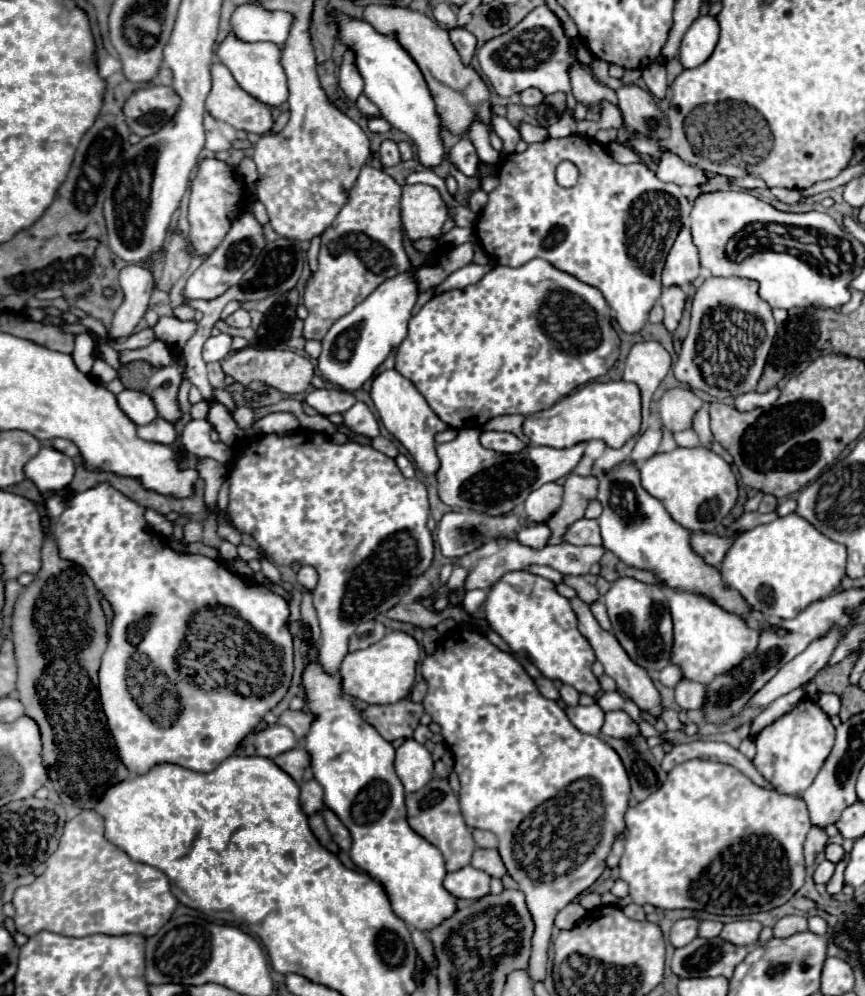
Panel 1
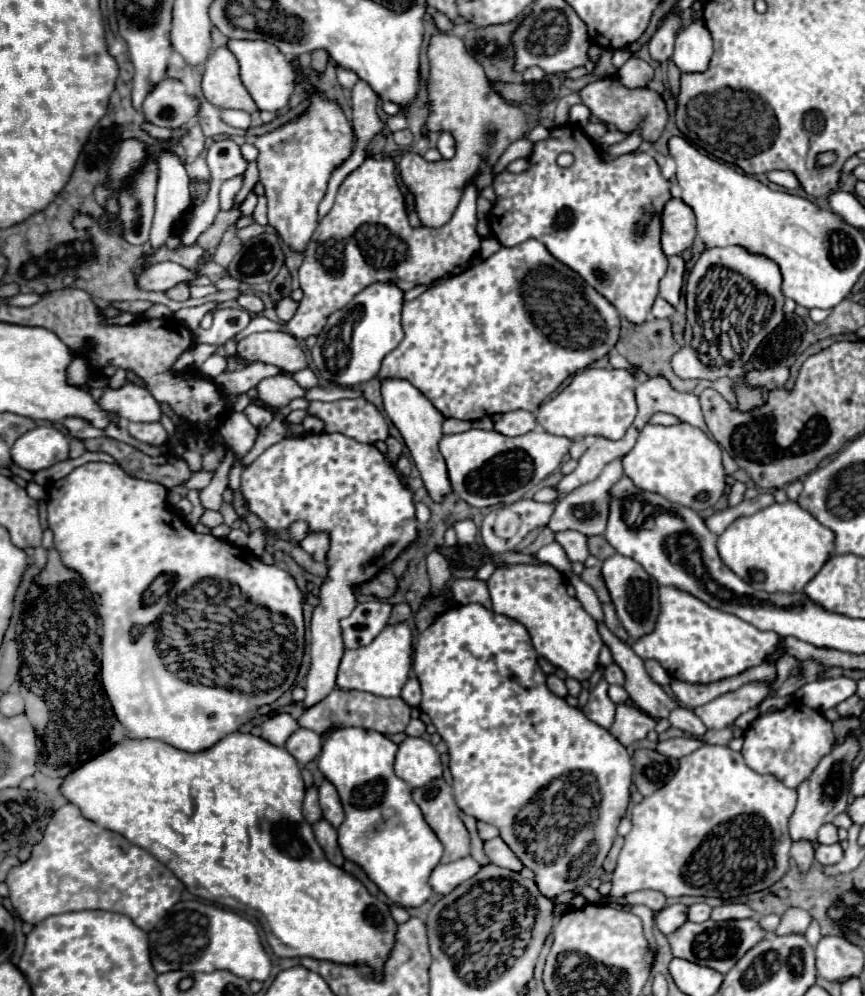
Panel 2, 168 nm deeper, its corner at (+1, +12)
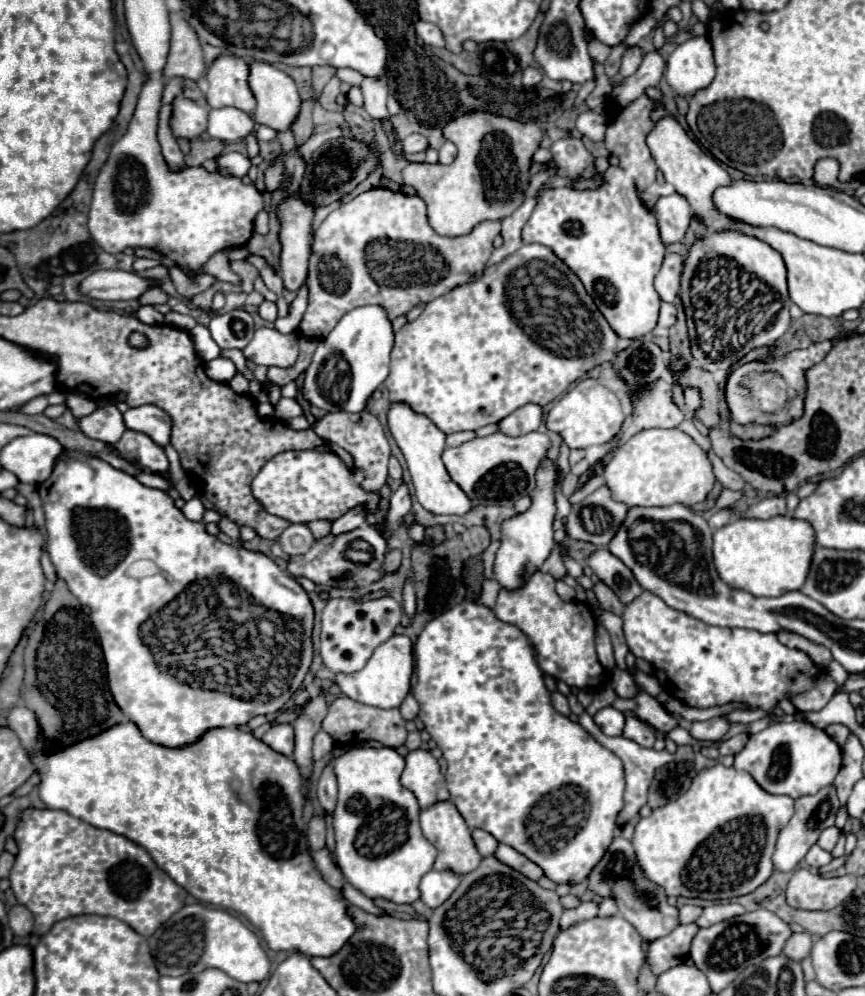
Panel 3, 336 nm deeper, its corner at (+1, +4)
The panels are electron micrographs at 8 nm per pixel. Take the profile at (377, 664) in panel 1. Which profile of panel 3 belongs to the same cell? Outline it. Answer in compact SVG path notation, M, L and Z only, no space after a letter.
M395 634L373 652L363 670L353 674L337 674L335 682L339 684L341 692L355 702L375 708L399 708L411 688L413 664L413 642L403 634Z

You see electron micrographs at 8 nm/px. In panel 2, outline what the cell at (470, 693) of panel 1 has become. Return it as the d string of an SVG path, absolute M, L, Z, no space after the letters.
M481 604L455 606L455 608L447 610L445 614L441 614L425 632L421 632L417 646L415 646L413 670L415 670L415 674L421 682L421 690L423 690L423 700L419 706L423 712L427 712L431 716L439 736L443 738L443 742L447 742L447 748L449 748L449 768L453 774L453 796L455 796L457 806L465 814L469 814L481 822L493 824L499 830L503 842L515 852L515 856L523 862L523 866L533 870L535 884L545 898L555 900L559 894L575 892L577 886L581 890L593 878L597 878L601 872L603 860L613 844L613 838L617 836L617 826L627 812L629 794L631 794L631 774L633 774L631 756L629 756L627 748L619 740L615 740L615 736L611 736L605 728L587 720L579 708L569 706L563 698L559 698L547 690L545 674L537 664L537 654L533 650L527 630L519 622L515 622L507 616L495 614L493 610L483 608Z

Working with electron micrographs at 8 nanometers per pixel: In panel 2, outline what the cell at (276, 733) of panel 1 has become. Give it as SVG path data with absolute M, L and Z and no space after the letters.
M275 714L261 724L261 730L263 730L261 738L275 746L283 746L297 728L299 724L291 714Z

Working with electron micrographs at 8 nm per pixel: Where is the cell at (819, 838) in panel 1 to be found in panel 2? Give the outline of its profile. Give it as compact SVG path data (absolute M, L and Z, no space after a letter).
M797 840L791 846L791 858L797 862L797 866L801 868L801 872L807 872L811 862L815 860L815 848L813 842L809 840Z

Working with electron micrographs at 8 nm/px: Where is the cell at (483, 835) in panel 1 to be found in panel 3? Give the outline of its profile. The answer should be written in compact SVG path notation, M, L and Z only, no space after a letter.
M473 830L473 840L475 840L475 846L481 852L481 856L493 856L499 846L499 842L485 830Z

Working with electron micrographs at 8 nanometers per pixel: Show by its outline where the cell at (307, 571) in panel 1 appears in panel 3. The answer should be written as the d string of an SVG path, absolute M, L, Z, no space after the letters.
M355 506L351 508L349 512L345 512L341 518L337 518L333 522L333 528L331 532L335 534L343 534L343 532L349 532L349 530L355 530L359 526L363 526L367 520L367 510L363 506Z

